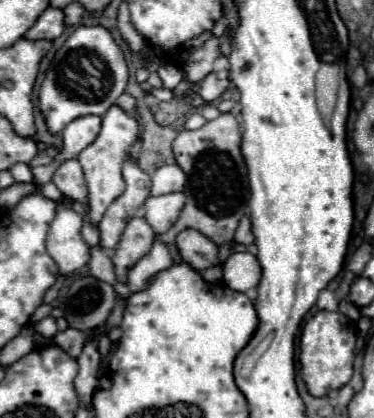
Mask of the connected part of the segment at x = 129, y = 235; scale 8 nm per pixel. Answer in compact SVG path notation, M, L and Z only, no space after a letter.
M133 217L127 223L113 255L113 267L119 283L127 283L129 269L149 253L153 241L155 241L155 233L153 229L149 229L149 223L145 219Z

